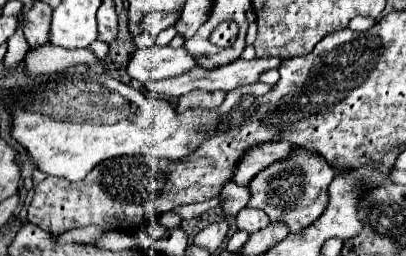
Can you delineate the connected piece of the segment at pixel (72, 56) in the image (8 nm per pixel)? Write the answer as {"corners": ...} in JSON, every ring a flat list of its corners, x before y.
{"corners":[[40,46,28,50,26,54,26,68,32,76,62,72,72,64,96,64,96,56,88,48,80,50,66,50,58,46]]}

